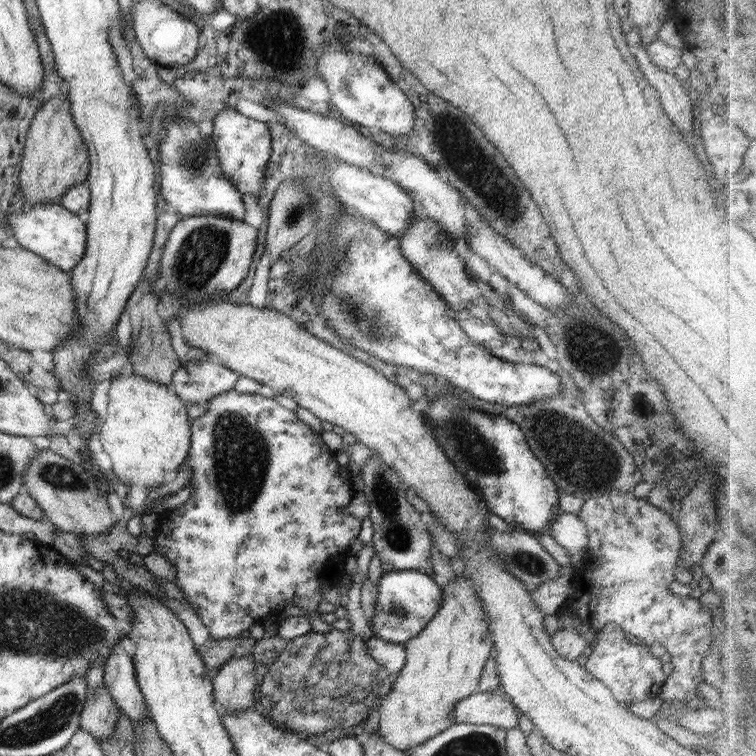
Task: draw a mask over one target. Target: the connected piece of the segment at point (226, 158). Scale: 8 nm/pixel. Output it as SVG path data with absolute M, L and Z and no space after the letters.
M225 107L214 117L214 129L211 134L214 146L220 160L220 166L224 176L242 194L252 193L258 198L258 193L262 191L262 181L264 181L264 169L272 154L272 138L270 128L266 122L250 119L243 116L235 108Z

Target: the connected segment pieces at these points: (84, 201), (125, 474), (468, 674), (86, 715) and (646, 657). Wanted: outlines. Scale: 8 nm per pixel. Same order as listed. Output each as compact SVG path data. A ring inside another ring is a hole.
M80 182L62 194L60 204L36 204L32 208L24 208L18 214L8 214L6 221L10 236L20 248L44 258L60 270L69 272L82 260L86 251L86 223L80 220L78 214L88 210L89 204L88 184Z
M138 374L114 376L108 391L108 415L100 422L100 441L122 484L158 489L178 472L191 448L190 418L186 403L171 385L156 384Z
M460 571L455 582L440 586L443 591L440 610L434 614L434 618L424 626L424 630L418 636L414 636L404 644L406 647L404 668L398 672L398 678L392 684L392 692L378 708L380 726L377 732L382 734L382 738L390 746L403 752L408 748L416 748L424 744L426 740L434 738L434 735L446 731L455 724L452 712L456 704L478 692L478 683L480 683L484 665L494 651L482 600L475 596L473 587L463 571Z
M105 685L96 690L88 689L79 727L98 740L110 738L117 726L118 710L110 690Z
M608 623L597 632L596 645L584 667L613 692L618 702L627 705L659 696L667 677L662 665L658 657L652 656L649 647L630 642L622 627Z

